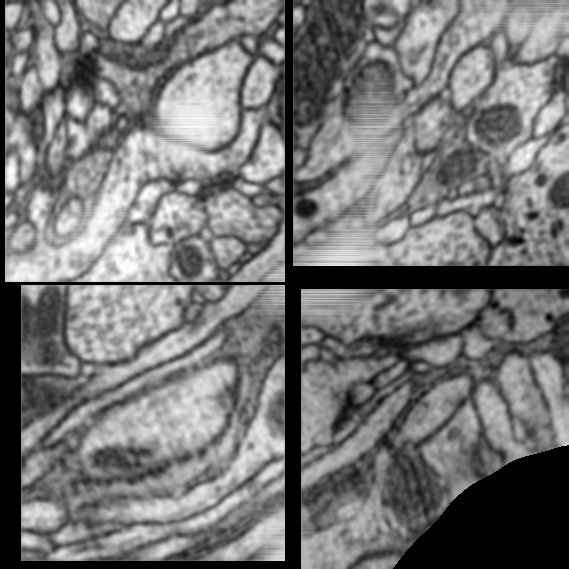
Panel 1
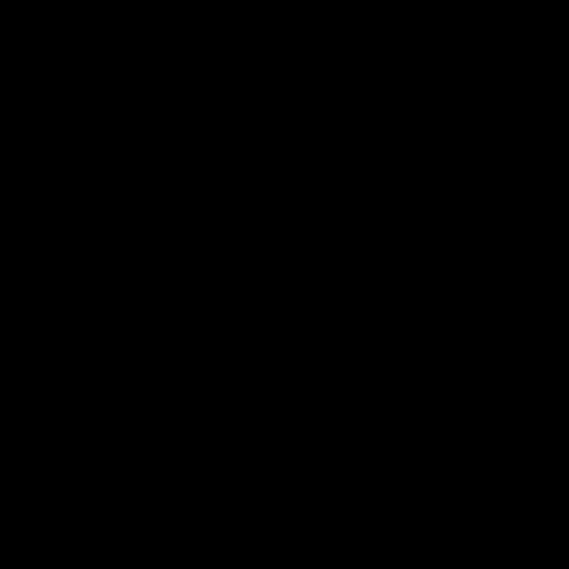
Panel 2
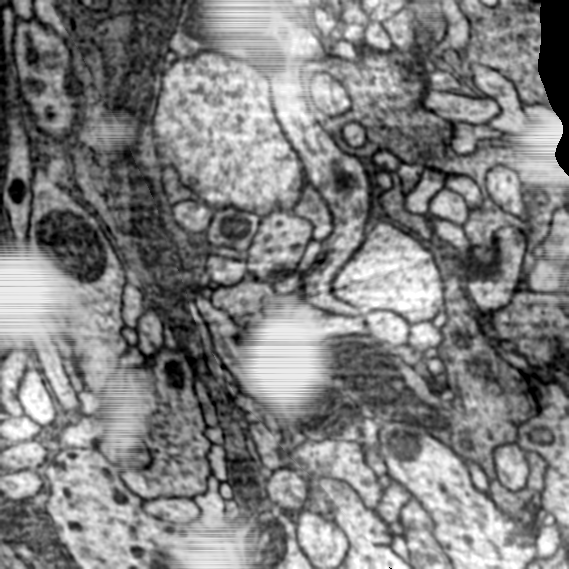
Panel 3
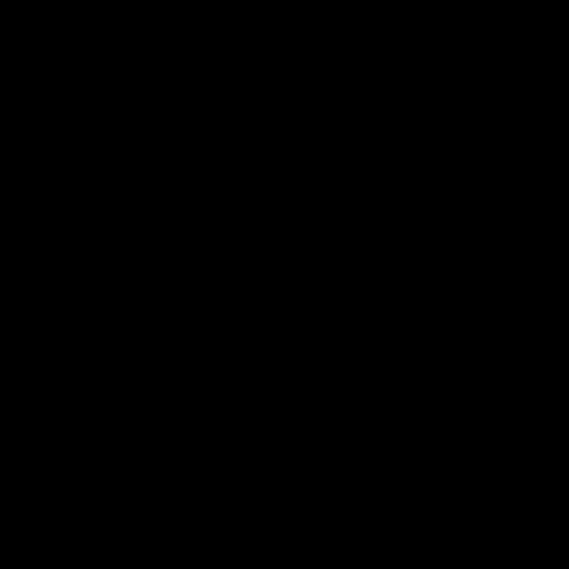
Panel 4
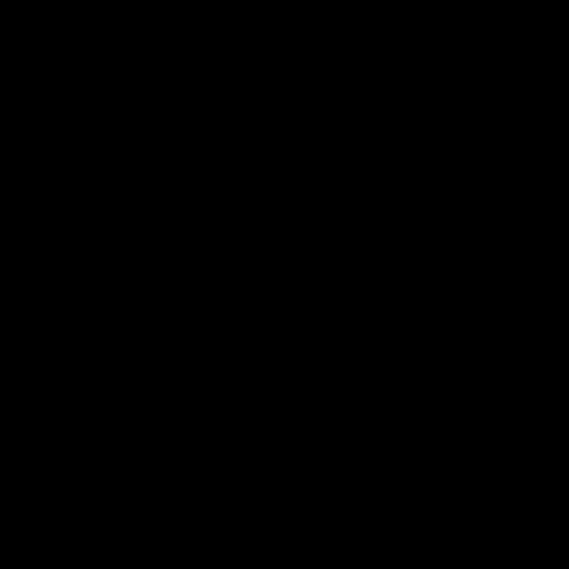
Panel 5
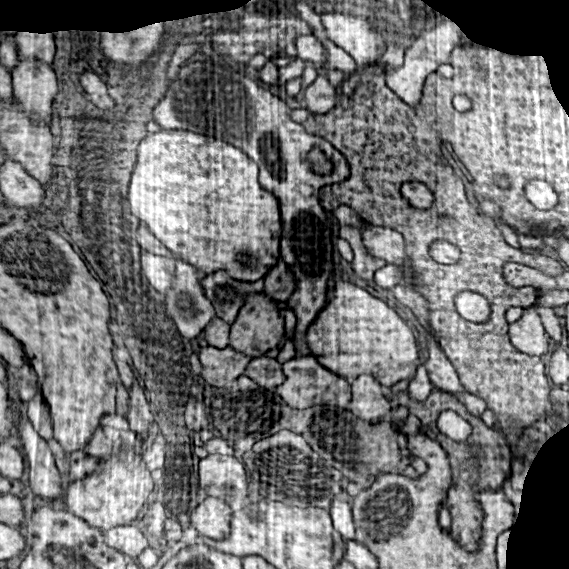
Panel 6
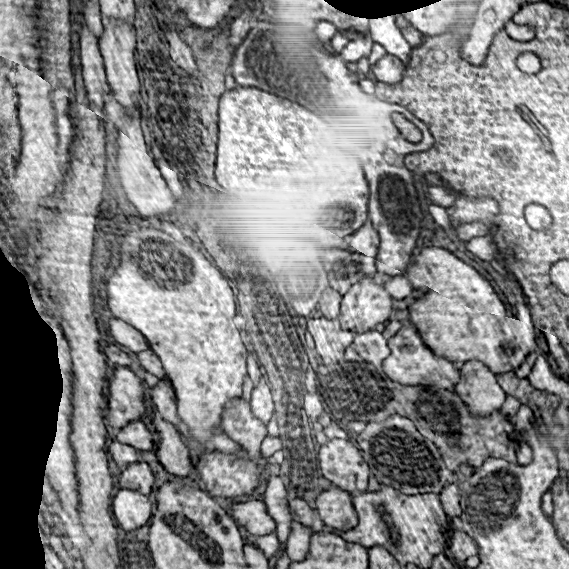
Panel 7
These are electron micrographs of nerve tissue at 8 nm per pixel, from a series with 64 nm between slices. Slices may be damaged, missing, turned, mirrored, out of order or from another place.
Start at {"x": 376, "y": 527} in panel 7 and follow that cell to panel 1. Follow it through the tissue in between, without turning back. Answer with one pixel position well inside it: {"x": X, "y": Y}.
{"x": 428, "y": 21}

